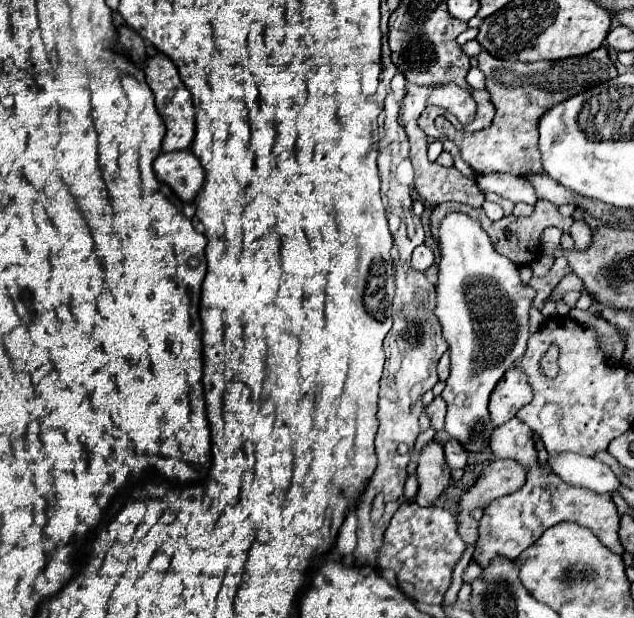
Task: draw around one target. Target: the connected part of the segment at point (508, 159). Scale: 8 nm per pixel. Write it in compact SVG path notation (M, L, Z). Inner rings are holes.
M601 46L585 56L565 58L565 60L541 60L541 62L511 62L491 56L489 52L479 54L479 68L487 76L487 92L491 94L491 102L495 106L495 120L489 128L479 132L463 132L455 130L445 116L435 120L439 132L443 132L449 140L453 140L463 160L477 174L493 174L495 170L513 174L513 176L529 176L529 174L545 174L539 160L539 120L543 112L551 110L555 104L577 96L579 92L587 92L593 86L607 82L617 76L617 68L609 60L607 48Z

